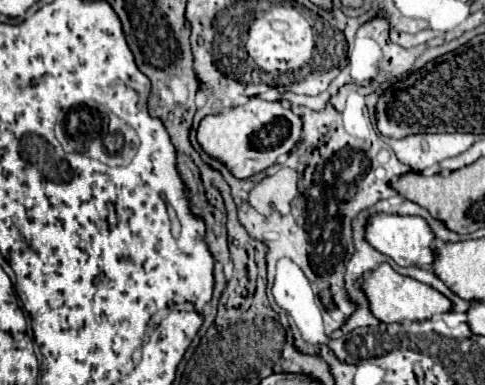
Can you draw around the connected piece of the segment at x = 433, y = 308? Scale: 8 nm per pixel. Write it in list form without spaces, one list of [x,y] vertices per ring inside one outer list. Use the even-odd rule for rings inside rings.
[[[383,262],[377,270],[371,272],[371,276],[367,276],[363,280],[363,290],[367,292],[369,304],[371,304],[371,312],[381,320],[381,322],[403,322],[403,320],[429,320],[437,314],[445,314],[451,310],[451,300],[445,298],[441,292],[437,292],[435,288],[403,276],[399,272],[395,272],[387,262]]]

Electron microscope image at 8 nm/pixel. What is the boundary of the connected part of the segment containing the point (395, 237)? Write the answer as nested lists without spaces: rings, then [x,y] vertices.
[[[373,214],[367,226],[367,240],[385,256],[393,258],[399,266],[429,266],[435,260],[435,234],[431,226],[419,216],[391,216]]]

